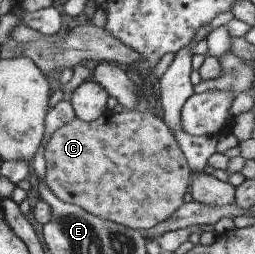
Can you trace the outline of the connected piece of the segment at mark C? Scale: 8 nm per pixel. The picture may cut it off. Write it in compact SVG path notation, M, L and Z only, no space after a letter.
M144 108L124 110L119 114L108 112L100 119L93 122L85 122L79 118L75 119L65 127L60 128L60 130L50 138L50 141L45 146L45 160L47 162L47 173L45 174L46 186L49 187L60 200L80 206L83 210L89 211L96 217L109 219L114 223L125 225L126 227L140 232L143 232L145 229L152 229L154 226L168 220L168 218L184 204L186 194L190 194L190 182L192 182L192 178L189 176L190 166L189 160L186 159L185 152L182 151L176 136L168 127L165 120L163 118L158 118L158 116L152 114L152 112L147 112Z

